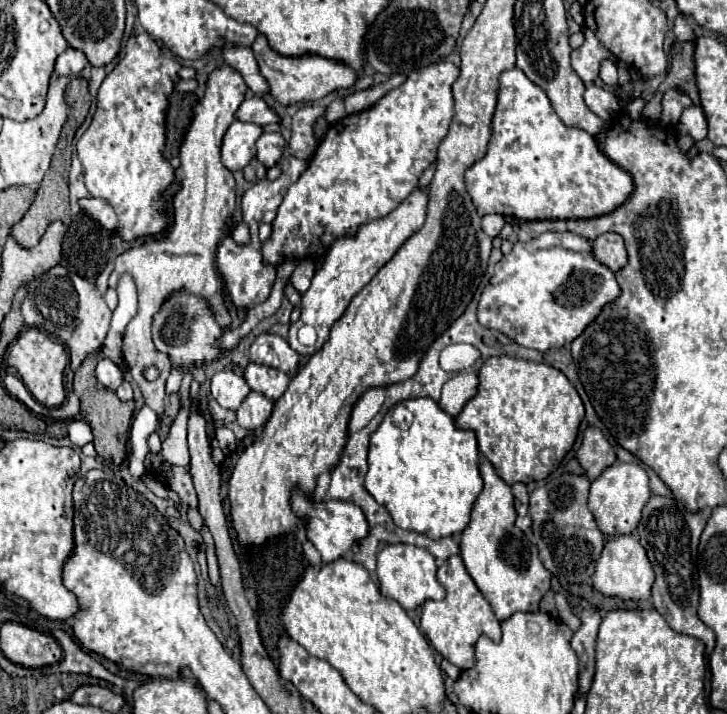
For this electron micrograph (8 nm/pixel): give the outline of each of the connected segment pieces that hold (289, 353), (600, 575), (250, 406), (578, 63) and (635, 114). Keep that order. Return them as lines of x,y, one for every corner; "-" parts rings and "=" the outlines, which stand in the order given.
259,335
251,345
251,361
279,369
289,377
299,371
299,353
293,351
289,343
279,335
=
621,535
605,541
603,553
597,561
595,575
593,575
593,587
607,595
607,597
619,597
619,599
631,599
631,601
647,601
651,597
651,587
655,581
655,571
647,559
647,553
643,545
639,543
637,535
=
251,391
237,409
237,421
243,429
257,429
271,417
271,411
273,403
265,395
=
583,29
583,33
585,33
585,43
579,49
571,51
571,65
575,73
583,79
583,83
593,83
599,77
601,59
609,57
615,61
615,57
599,43
593,31
=
637,98
627,104
625,113
631,119
638,119
641,116
641,113
645,107
646,100
643,98

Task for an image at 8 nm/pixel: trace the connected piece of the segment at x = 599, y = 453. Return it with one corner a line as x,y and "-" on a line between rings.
589,427
583,433
583,443
577,451
577,461
585,469
587,479
593,481
603,473
603,469
611,467
611,463
615,463
617,457
609,441
603,437
603,433
595,427

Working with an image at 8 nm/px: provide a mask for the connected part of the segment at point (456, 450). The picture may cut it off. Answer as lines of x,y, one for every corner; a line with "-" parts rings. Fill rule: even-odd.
419,397
419,399
409,399
409,401
403,401
395,405
385,415
383,423
377,427
377,431
371,435
371,443
369,443
369,471
365,475
365,487
367,491
375,497
375,501
379,505
383,505
397,527
401,529
407,529
407,531
415,531
415,533
421,533
421,535
427,535
429,539
441,539
441,537
451,537
453,533
461,533
467,523
469,523
469,515
471,515
471,507
477,499
477,495
481,493
483,489
483,479
481,479
481,473
479,473
479,447
477,447
477,439
475,439
475,433
473,431
461,431
455,427
455,421
451,415
447,415
433,399
429,397

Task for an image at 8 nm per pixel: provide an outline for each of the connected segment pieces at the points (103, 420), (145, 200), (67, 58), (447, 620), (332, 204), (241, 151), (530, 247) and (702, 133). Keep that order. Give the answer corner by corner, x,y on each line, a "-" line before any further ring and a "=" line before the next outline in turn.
95,351
87,355
87,359
81,363
81,367
75,371
73,391
81,401
81,417
91,425
93,429
93,445
97,449
97,455
105,459
107,463
121,465
127,457
127,439
129,439
129,425
135,411
133,401
121,401
113,391
105,389
97,377
95,377
95,365
101,359
101,351
=
147,33
129,37
125,57
99,87
93,121
77,141
89,195
111,203
119,219
117,233
123,241
157,237
169,227
165,191
175,179
175,169
163,157
165,117
169,95
179,81
179,69
181,65
167,59
=
67,47
67,51
63,51
57,57
55,73
57,75
79,75
85,65
87,65
87,57
83,55
83,51
=
453,555
437,569
437,581
445,587
447,595
441,601
425,601
421,611
421,629
431,641
431,645
449,659
461,671
475,665
475,643
481,635
487,635
491,641
499,643
501,627
497,617
493,615
491,605
477,589
475,581
467,573
461,555
=
433,63
413,71
403,85
387,91
369,109
331,125
311,165
283,197
273,235
263,243
263,259
277,265
289,257
323,255
335,239
353,235
361,225
385,217
409,197
421,173
435,161
439,141
447,135
453,117
451,85
457,77
459,67
453,63
=
235,119
223,139
221,159
227,169
237,171
243,169
255,157
255,141
263,133
263,129
255,123
243,123
=
571,231
543,233
533,241
515,243
513,251
495,265
495,275
485,287
479,301
477,319
481,325
505,333
509,339
523,347
531,347
537,351
559,349
579,337
583,329
601,313
601,309
607,303
613,303
619,295
621,289
615,281
615,273
595,259
589,239
=
687,107
681,115
679,123
675,125
677,135
691,135
695,141
707,137
707,121
701,107

